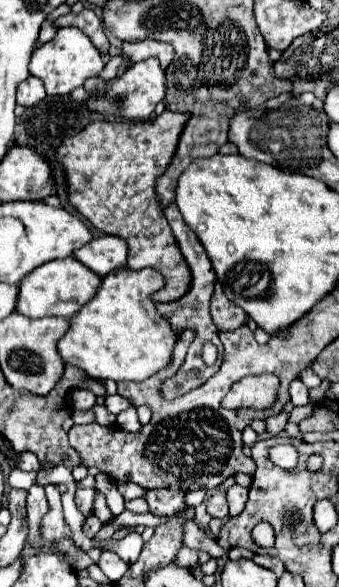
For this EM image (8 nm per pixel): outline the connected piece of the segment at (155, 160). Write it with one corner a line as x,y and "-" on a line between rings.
164,111
152,121
94,121
78,135
66,139
62,147
56,151
56,159
66,169
66,181
68,181
68,199
70,203
102,233
122,237
128,245
128,267
140,271
142,267
154,267
162,271
166,279
164,291
154,293
154,301
178,301
186,291
190,289
190,267
182,259
180,247
170,231
170,225
162,213
162,205
156,197
156,179
166,171
170,165
174,151
178,147
178,139
184,131
186,121
190,119
190,113
176,113
176,111

